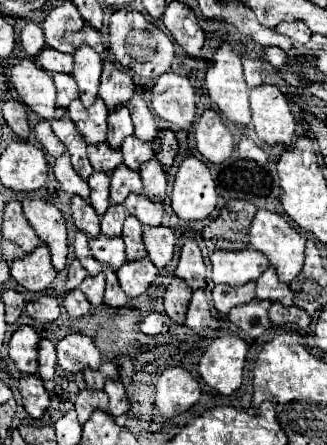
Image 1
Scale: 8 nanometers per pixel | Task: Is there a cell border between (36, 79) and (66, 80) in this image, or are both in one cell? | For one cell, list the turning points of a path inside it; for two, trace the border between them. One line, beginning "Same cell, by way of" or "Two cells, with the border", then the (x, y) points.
Two cells, with the border (52, 74), (57, 94), (56, 111), (54, 119)

